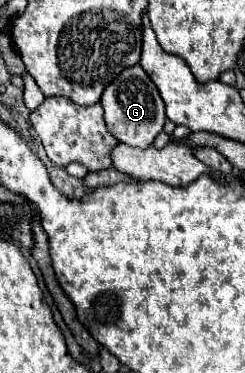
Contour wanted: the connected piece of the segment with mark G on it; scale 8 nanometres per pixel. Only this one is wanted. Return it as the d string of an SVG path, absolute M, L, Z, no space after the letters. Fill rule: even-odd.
M132 65L124 69L104 91L100 99L104 107L104 117L106 117L106 127L108 131L126 145L134 147L150 147L156 135L162 131L166 123L166 113L164 113L164 101L152 83L152 79L146 75L146 71L140 65Z

